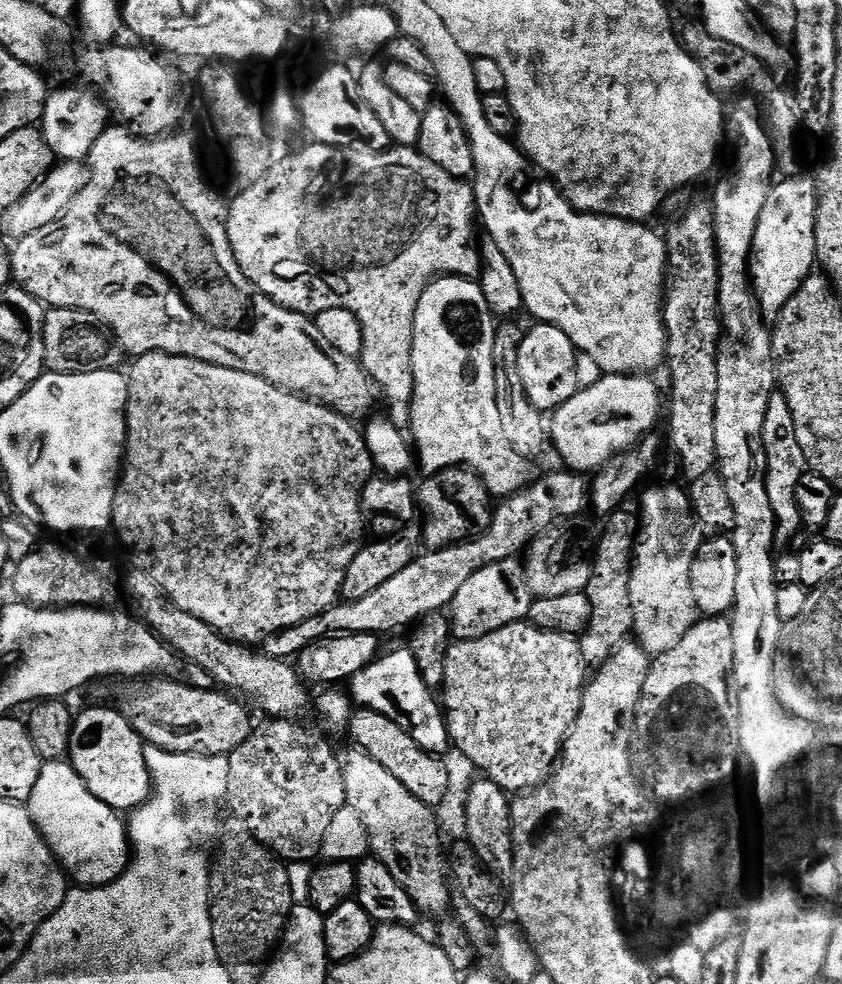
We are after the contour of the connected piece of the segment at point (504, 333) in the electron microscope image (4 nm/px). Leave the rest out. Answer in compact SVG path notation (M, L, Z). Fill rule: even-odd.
M504 322L496 329L496 397L498 398L498 414L502 414L502 426L506 430L506 438L514 442L514 448L523 456L537 458L550 448L550 428L546 423L545 413L539 412L530 402L526 390L522 386L522 378L518 374L518 350L524 341L525 329L519 328L516 322Z

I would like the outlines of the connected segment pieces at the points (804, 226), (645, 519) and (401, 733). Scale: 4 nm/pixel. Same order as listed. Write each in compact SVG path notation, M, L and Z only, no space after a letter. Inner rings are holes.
M808 174L792 176L782 182L777 181L767 194L765 205L762 206L754 236L749 272L756 300L764 319L769 322L779 319L786 302L797 293L802 282L815 269L815 210L816 188L813 177Z
M660 484L657 488L648 488L638 507L638 535L636 550L630 578L630 602L632 603L632 619L634 636L641 648L649 657L661 656L663 652L674 650L686 638L689 630L696 625L698 609L694 602L694 590L690 586L690 570L694 566L694 558L702 543L702 529L697 521L696 512L692 508L692 497L676 484Z
M360 708L353 711L352 721L346 729L347 735L352 735L355 747L361 748L374 762L380 763L385 770L390 770L418 802L422 802L426 807L435 810L446 796L449 779L447 777L447 768L443 759L439 755L430 753L414 742L398 722L390 722L386 714L378 714L369 708Z

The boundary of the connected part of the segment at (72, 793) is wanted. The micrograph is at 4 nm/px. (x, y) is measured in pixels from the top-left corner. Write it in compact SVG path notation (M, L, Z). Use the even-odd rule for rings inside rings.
M50 760L41 763L38 783L34 785L34 794L26 801L26 807L34 826L50 846L50 850L60 862L60 867L79 887L101 888L114 882L128 868L130 863L130 841L128 830L121 813L115 812L106 802L94 798L82 782L80 775L72 769L71 763L64 760Z

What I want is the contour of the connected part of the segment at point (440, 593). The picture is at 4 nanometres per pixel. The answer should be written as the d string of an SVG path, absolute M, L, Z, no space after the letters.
M559 470L552 472L549 476L533 479L532 483L521 492L516 492L503 501L501 508L497 507L492 514L492 525L484 532L472 537L471 540L464 541L463 544L452 544L449 548L438 548L425 551L417 556L406 570L398 570L394 578L389 578L387 582L382 582L378 590L371 594L366 594L366 598L350 600L347 602L337 602L331 608L326 609L322 614L314 618L306 618L298 626L290 626L281 632L275 632L263 641L262 651L266 656L273 656L279 660L291 661L299 657L301 652L305 652L312 644L319 644L321 640L327 640L334 636L353 636L354 634L370 634L376 636L380 632L396 632L399 628L407 629L415 625L422 617L430 615L432 612L444 612L451 605L452 599L458 594L458 590L478 570L482 570L491 564L497 564L503 560L511 560L519 557L527 549L532 541L547 532L557 522L568 522L571 516L580 516L584 512L584 507L590 504L590 484L583 475L571 470Z

